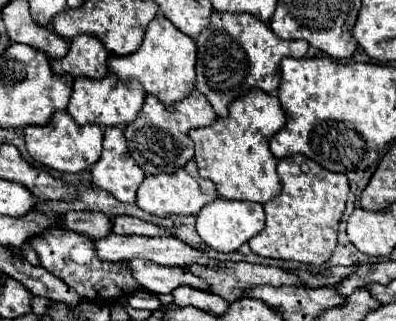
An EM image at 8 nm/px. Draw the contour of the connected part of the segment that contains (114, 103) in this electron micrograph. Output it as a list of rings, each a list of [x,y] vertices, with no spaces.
[[[107,75],[105,81],[75,81],[73,95],[67,113],[77,125],[99,125],[99,127],[125,127],[131,123],[145,99],[145,91],[139,85],[121,85],[117,77]]]

